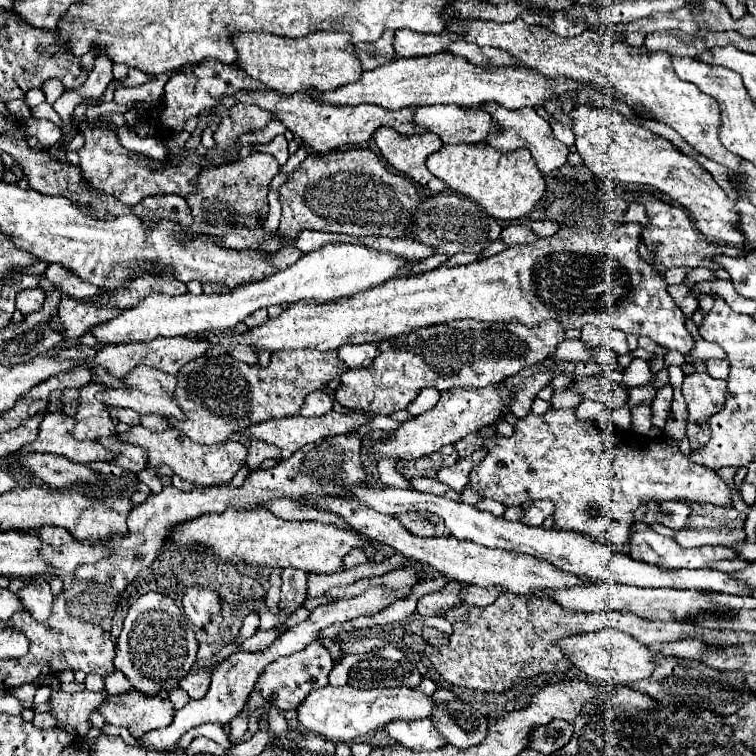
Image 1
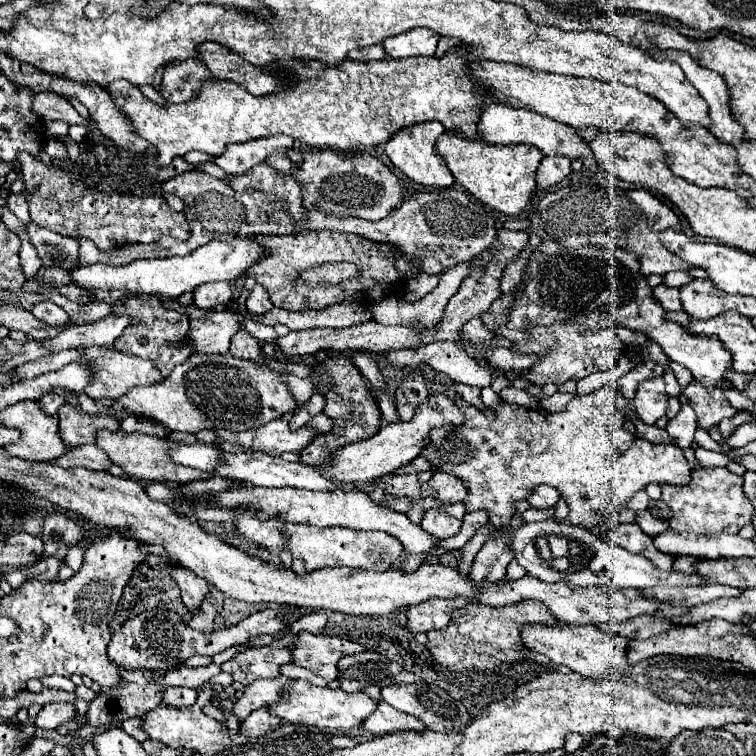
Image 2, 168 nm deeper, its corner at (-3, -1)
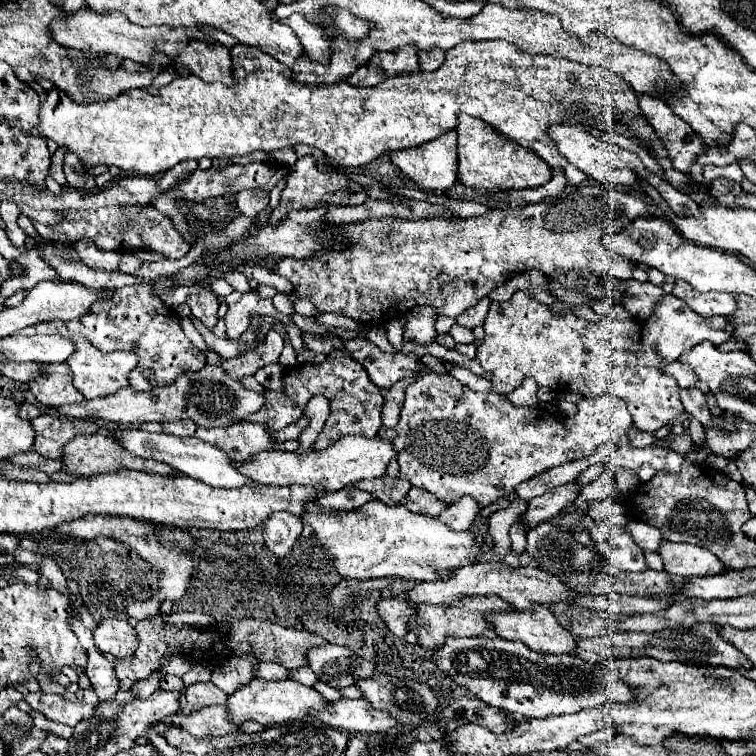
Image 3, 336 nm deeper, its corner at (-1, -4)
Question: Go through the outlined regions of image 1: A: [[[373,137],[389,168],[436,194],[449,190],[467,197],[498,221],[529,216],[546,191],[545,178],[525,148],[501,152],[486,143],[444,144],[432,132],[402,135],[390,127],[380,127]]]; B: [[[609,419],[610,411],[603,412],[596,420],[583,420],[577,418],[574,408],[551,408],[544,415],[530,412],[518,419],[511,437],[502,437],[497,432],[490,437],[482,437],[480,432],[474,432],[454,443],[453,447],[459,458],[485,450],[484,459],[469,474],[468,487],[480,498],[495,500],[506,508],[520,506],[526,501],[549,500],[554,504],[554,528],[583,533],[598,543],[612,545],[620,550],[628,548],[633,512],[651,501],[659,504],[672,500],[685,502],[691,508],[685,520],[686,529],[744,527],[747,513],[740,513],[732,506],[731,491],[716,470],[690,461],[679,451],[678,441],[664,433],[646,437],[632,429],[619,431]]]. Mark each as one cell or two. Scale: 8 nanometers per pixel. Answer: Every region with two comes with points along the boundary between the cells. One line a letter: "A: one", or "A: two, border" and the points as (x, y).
A: two, border (443, 143), (425, 160), (425, 164), (431, 173), (438, 176), (445, 183), (447, 189)
B: two, border (683, 501), (688, 499), (690, 501), (731, 506)

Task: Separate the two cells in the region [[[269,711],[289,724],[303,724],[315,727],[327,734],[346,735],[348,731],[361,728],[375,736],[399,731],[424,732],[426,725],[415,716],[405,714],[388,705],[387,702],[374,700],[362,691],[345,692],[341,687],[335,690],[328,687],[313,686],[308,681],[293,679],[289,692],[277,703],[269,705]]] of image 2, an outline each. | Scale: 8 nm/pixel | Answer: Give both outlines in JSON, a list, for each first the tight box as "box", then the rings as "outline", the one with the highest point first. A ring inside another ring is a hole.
[{"box":[269,679,380,735],"outline":[[[293,679],[289,692],[277,703],[269,705],[269,711],[289,724],[303,724],[315,727],[327,734],[346,735],[348,731],[361,728],[369,714],[373,714],[380,700],[374,700],[362,691],[345,692],[341,687],[335,690],[313,686],[308,681]]]},{"box":[361,701,426,736],"outline":[[[383,701],[378,702],[374,713],[369,714],[368,719],[361,725],[362,732],[370,732],[375,736],[399,731],[424,732],[426,729],[424,722],[415,716],[396,710]]]}]

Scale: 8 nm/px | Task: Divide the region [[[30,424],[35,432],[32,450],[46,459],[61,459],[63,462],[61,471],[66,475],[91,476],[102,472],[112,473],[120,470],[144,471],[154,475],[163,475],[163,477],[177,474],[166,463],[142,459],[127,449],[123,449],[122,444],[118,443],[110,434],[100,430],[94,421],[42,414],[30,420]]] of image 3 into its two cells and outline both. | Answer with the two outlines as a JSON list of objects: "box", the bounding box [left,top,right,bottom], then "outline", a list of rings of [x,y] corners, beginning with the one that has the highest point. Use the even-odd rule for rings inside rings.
[{"box":[30,414,100,459],"outline":[[[42,414],[30,420],[35,441],[32,450],[46,459],[61,459],[64,446],[78,435],[95,435],[100,429],[94,421],[67,419],[67,417]]]},{"box":[61,430,177,477],"outline":[[[100,430],[95,435],[78,435],[70,440],[64,446],[64,452],[61,457],[63,462],[63,471],[66,475],[82,475],[91,476],[102,472],[112,473],[120,470],[135,470],[144,471],[154,475],[163,475],[163,477],[170,477],[177,474],[172,467],[166,463],[159,463],[158,461],[146,460],[130,453],[127,449],[123,449],[122,444],[118,443],[114,437],[105,431]]]}]

